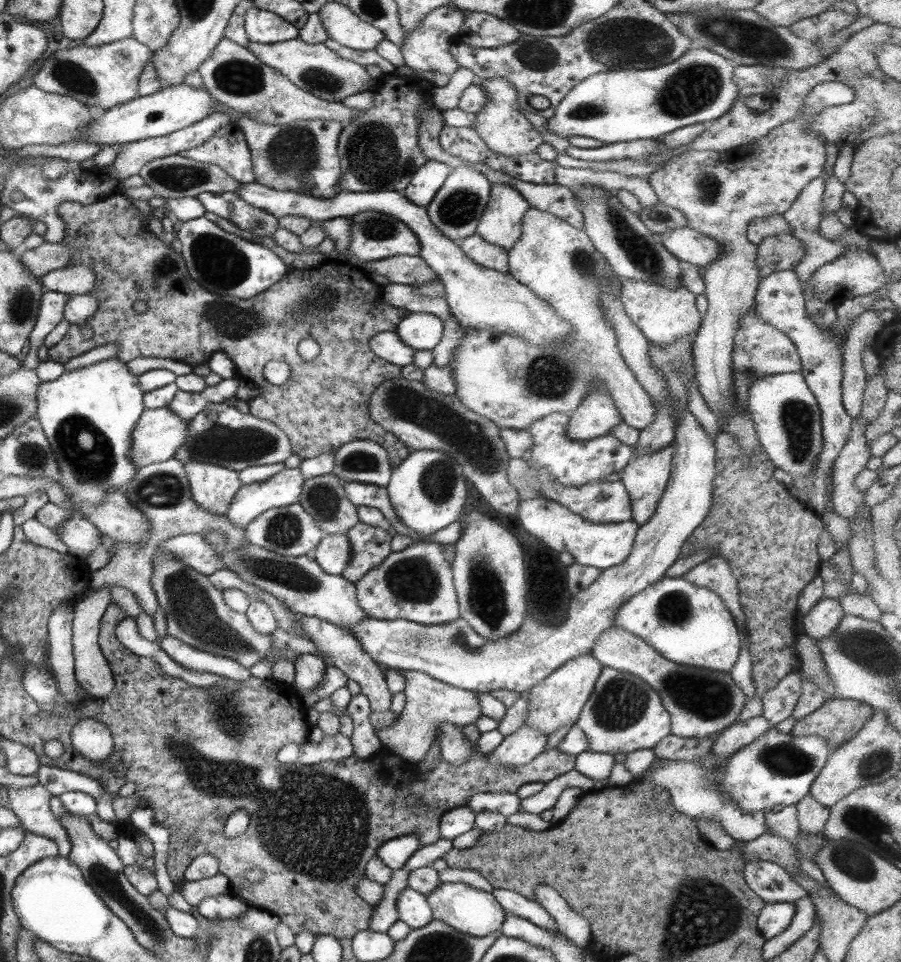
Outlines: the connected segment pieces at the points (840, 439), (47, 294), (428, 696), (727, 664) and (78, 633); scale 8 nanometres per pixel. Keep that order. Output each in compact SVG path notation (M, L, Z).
M782 270L767 274L767 276L761 277L758 282L758 287L756 288L754 296L753 309L755 309L755 315L757 315L763 323L767 323L779 330L779 332L786 334L787 338L791 340L791 343L795 345L800 358L800 373L803 375L805 385L813 394L816 404L818 405L818 410L820 411L821 436L823 440L821 451L817 454L813 471L811 471L809 475L805 475L803 479L795 479L795 484L793 484L793 487L797 491L805 490L805 492L809 494L809 501L807 501L805 506L818 516L823 510L831 508L832 506L831 497L827 495L827 483L825 483L827 482L827 472L829 472L829 469L832 469L835 458L839 455L841 448L845 445L847 436L851 435L852 430L852 419L845 413L841 401L842 387L840 383L843 366L843 344L845 342L845 340L841 340L841 335L847 336L847 331L849 331L851 323L857 318L853 318L852 320L835 318L835 322L833 322L831 328L817 326L817 324L811 322L811 318L807 316L802 287L803 284L798 280L796 274L792 270Z
M42 291L39 298L39 310L35 316L34 328L30 332L28 353L20 364L23 367L35 370L37 367L37 347L44 344L47 334L63 320L63 304L67 302L68 294L53 291Z
M400 671L405 677L405 708L400 712L399 720L395 724L375 730L375 735L389 753L397 754L407 763L417 765L425 756L429 744L433 742L436 736L435 729L439 723L447 721L461 728L463 725L473 724L482 714L475 697L477 691L449 686L423 672Z
M663 577L623 602L613 626L647 643L663 659L681 666L728 672L737 661L741 636L731 613L713 591L681 577Z
M101 586L93 589L85 598L80 598L75 602L73 607L73 619L71 619L72 630L72 655L74 660L74 677L78 682L78 686L91 696L105 697L113 690L113 676L110 667L102 655L98 645L98 630L102 614L105 612L107 605L107 594L112 586Z

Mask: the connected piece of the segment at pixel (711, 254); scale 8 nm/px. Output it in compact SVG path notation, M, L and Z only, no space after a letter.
M687 226L669 229L661 233L660 238L665 250L683 264L705 268L719 255L719 244Z

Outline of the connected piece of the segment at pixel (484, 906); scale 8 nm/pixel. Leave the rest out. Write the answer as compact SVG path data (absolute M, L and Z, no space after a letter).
M439 883L426 895L426 900L433 919L444 922L451 929L456 929L459 933L474 938L499 932L505 916L502 907L491 894L462 883Z

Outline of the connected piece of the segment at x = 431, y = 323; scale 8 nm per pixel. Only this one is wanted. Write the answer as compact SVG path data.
M423 312L408 313L394 331L405 345L415 351L430 351L443 334L441 320Z

